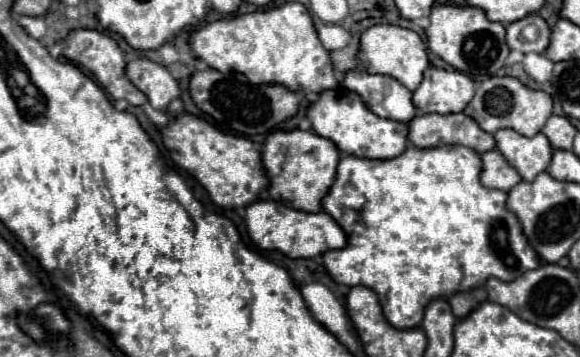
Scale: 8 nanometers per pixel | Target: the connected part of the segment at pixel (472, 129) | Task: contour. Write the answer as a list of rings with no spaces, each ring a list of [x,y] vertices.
[[[463,112],[457,114],[417,114],[409,120],[409,142],[419,148],[461,144],[475,152],[495,148],[493,134],[483,132],[477,122]]]

